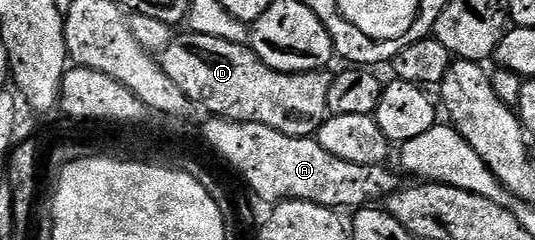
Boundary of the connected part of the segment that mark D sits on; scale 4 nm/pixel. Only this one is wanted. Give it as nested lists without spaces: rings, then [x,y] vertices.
[[[183,32],[174,36],[163,54],[163,68],[167,79],[187,95],[194,106],[206,109],[214,118],[224,118],[226,121],[239,121],[262,124],[282,132],[283,135],[293,137],[312,138],[320,129],[322,121],[327,117],[327,91],[331,80],[330,74],[325,71],[315,73],[284,73],[267,67],[253,54],[248,44],[236,45],[223,39],[215,39],[211,35],[202,33]]]

